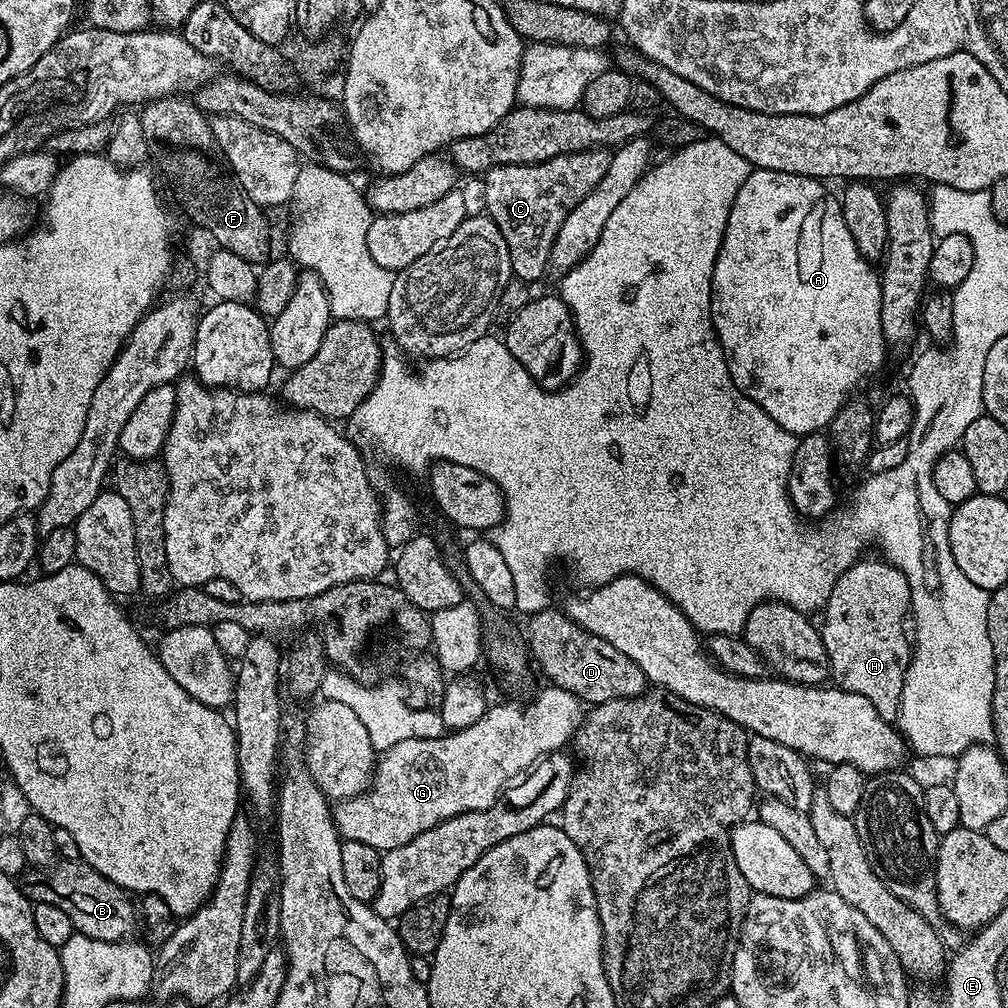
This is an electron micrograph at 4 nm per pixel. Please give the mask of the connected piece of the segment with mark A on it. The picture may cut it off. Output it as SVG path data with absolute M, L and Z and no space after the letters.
M757 168L742 182L742 190L738 190L738 198L734 198L734 206L730 210L730 218L726 222L726 234L722 238L722 246L718 250L718 258L712 275L712 321L716 336L726 356L726 366L730 370L730 378L734 386L750 397L782 430L796 437L808 436L812 432L827 429L831 425L834 414L853 395L860 380L867 376L876 376L884 359L890 355L890 349L884 340L882 330L882 290L880 289L880 273L867 260L858 254L858 246L854 246L854 238L850 238L850 230L846 230L846 218L842 218L840 201L835 195L827 192L825 185L819 180L798 174L786 174L778 170Z

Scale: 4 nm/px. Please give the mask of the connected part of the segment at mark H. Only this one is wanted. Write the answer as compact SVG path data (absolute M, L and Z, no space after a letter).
M883 558L868 559L857 560L838 578L822 609L824 624L819 625L820 637L826 646L831 679L847 692L862 694L884 720L892 722L900 714L902 686L912 661L912 595L902 570Z

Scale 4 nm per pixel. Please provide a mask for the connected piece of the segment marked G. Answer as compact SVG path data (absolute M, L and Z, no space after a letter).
M544 686L544 689L523 708L520 704L496 704L493 703L482 714L482 718L478 718L478 722L474 722L474 726L466 726L461 732L449 731L447 734L438 738L411 738L398 745L390 747L382 752L377 759L375 769L372 773L372 782L368 789L361 796L351 796L349 800L337 803L334 808L334 821L336 831L340 833L344 840L353 840L354 842L366 842L366 846L374 846L374 850L380 853L389 852L398 846L406 846L406 842L410 842L414 838L418 838L418 834L422 834L426 830L430 830L434 826L438 826L442 822L446 822L450 818L454 818L458 814L466 814L467 812L481 812L487 808L491 808L497 800L500 799L505 788L509 787L525 770L531 769L533 765L551 756L552 753L561 751L565 746L564 743L571 741L575 737L576 730L584 720L586 708L580 699L574 694L570 694L570 690L562 690L555 686Z

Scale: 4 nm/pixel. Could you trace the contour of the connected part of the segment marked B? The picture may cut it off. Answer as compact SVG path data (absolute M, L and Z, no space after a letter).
M61 859L51 868L29 871L27 876L28 881L22 884L24 895L37 904L66 910L73 929L79 935L114 942L129 939L133 935L131 932L138 928L138 912L133 897L81 859Z

